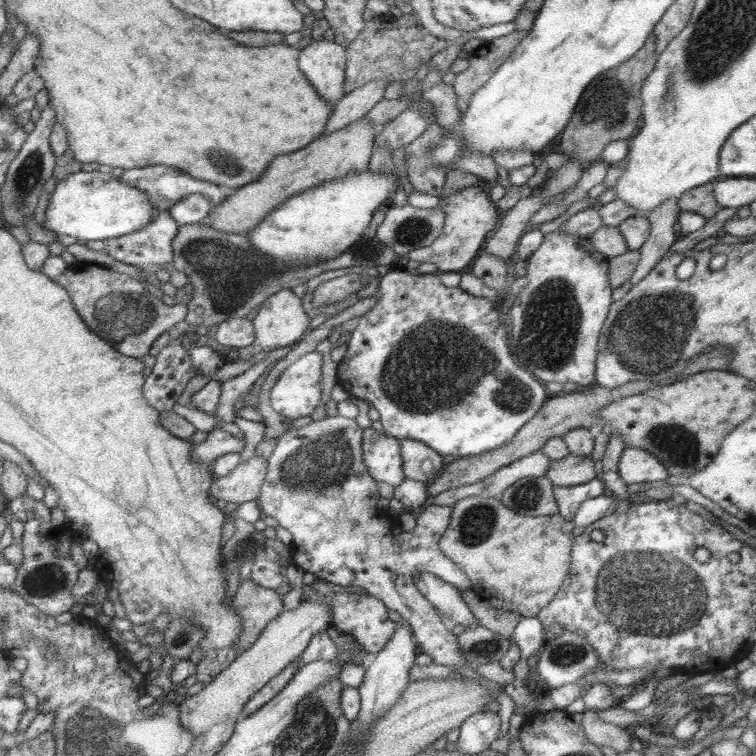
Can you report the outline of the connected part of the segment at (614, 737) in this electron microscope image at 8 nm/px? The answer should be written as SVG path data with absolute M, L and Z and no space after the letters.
M585 708L581 716L583 717L581 726L589 742L597 746L610 746L616 754L629 750L631 738L629 729L602 722L591 709Z

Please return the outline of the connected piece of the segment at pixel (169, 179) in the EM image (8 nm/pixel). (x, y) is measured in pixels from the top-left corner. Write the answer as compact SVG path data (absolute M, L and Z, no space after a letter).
M153 165L124 170L118 178L121 184L143 191L159 211L168 210L179 199L199 193L212 200L212 206L224 201L216 184L197 180L185 171L171 166Z

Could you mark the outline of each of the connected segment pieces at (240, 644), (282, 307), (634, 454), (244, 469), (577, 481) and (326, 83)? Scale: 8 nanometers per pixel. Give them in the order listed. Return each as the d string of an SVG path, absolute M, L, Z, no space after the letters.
M250 579L241 580L230 603L240 622L234 648L243 652L251 646L265 625L284 611L281 605L281 596L275 591L261 588Z
M279 290L275 294L269 295L250 315L250 321L254 328L254 339L251 346L239 352L238 358L252 356L258 352L270 351L275 347L291 347L297 343L309 330L310 318L305 314L301 299L293 294L292 290Z
M631 446L625 447L621 452L617 473L627 485L665 481L668 478L665 466L657 461L657 457Z
M253 454L226 476L217 477L209 488L209 498L213 502L223 500L237 505L256 500L266 474L267 460Z
M568 456L561 460L550 460L545 471L545 478L552 486L577 486L596 478L594 461L591 457Z
M313 41L298 51L298 69L325 103L335 104L344 96L345 65L345 49L332 41Z

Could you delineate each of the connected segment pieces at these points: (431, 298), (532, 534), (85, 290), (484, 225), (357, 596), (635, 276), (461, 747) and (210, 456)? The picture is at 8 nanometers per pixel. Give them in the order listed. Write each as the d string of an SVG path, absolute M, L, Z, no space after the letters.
M404 269L385 273L380 278L379 286L373 296L378 300L359 317L357 326L351 331L343 358L336 364L336 380L348 394L360 398L377 410L379 413L377 426L386 436L398 440L420 441L441 457L447 455L454 455L457 458L475 456L507 444L509 439L513 438L513 434L517 434L517 430L543 406L547 398L544 383L535 378L533 373L521 362L517 362L514 354L511 354L509 336L497 315L496 303L486 298L471 296L458 286L453 288L443 286L435 273L418 274Z
M480 494L461 498L453 504L449 525L438 540L438 547L456 563L482 600L489 602L493 608L513 611L529 618L537 616L567 578L570 548L576 532L574 523L564 520L558 513L541 517L515 514L497 497Z
M74 263L54 281L67 291L74 309L91 332L108 342L118 353L134 359L147 355L155 338L186 315L185 303L164 304L145 289L143 282L104 266Z
M480 184L465 187L459 191L438 199L438 205L445 212L444 225L440 234L433 240L427 250L411 250L409 259L417 262L431 262L441 272L461 272L471 258L477 256L483 240L491 230L495 230L500 222L501 213L490 200L487 185Z
M305 584L302 587L302 597L300 600L305 602L320 602L320 604L326 604L330 608L331 613L331 625L341 632L345 632L354 637L361 648L365 652L372 652L375 654L378 650L381 650L385 643L393 636L393 628L396 623L389 619L387 613L388 608L373 595L367 592L353 593L353 592L331 592L329 596L325 597L311 590L309 584Z
M673 197L667 198L653 210L645 212L650 222L650 234L638 248L640 258L629 280L632 285L637 284L655 266L655 263L660 261L669 246L677 239L678 235L673 230L673 224L679 213L678 200Z
M477 711L472 716L469 716L462 724L459 726L459 734L457 743L457 750L465 754L479 754L484 750L491 748L492 742L499 738L499 727L500 720L496 713L492 711Z
M219 426L209 430L207 438L199 444L191 446L191 458L195 463L203 463L205 465L212 465L216 458L223 456L223 454L237 452L238 454L245 446L245 439L243 436L237 438L232 436L229 432L225 432Z

